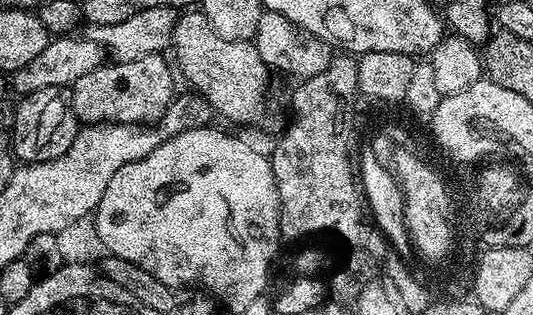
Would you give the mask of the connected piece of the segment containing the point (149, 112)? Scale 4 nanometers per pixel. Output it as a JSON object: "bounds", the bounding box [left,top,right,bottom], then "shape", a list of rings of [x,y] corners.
{"bounds":[71,54,178,128],"shape":[[[151,54],[142,56],[142,60],[109,61],[94,68],[71,85],[72,111],[84,124],[117,122],[123,126],[143,128],[159,122],[178,90],[172,79],[173,67],[170,62],[168,67],[166,59],[164,54]]]}

